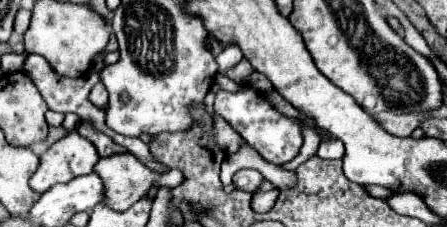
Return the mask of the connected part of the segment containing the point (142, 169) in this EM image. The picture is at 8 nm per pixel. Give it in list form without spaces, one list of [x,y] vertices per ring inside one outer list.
[[[124,152],[124,154],[114,154],[114,156],[106,156],[106,158],[100,158],[98,164],[94,166],[94,170],[100,174],[100,178],[104,180],[104,188],[106,188],[106,204],[114,210],[126,210],[130,208],[136,200],[140,200],[142,196],[148,194],[150,186],[152,184],[158,184],[158,186],[172,186],[176,188],[180,182],[182,182],[182,172],[178,170],[170,170],[166,174],[158,174],[158,172],[150,172],[142,162],[138,162],[138,158],[134,158],[130,152]]]

